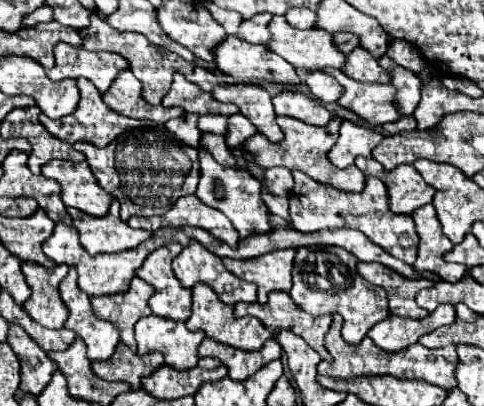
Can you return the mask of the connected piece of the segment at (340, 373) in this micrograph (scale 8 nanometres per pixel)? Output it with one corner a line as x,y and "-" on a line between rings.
333,316
331,330
325,336
325,348
333,356
333,362
321,362
319,364
319,374
333,376
333,378
357,378
357,376
395,376
395,378
415,378
415,380
425,380
429,384
435,384
443,390
451,390
457,386
455,380
455,366
457,366
457,352
455,346
445,346
445,348
425,348
421,344
413,344
411,348
405,348
401,352
383,352
379,346
373,344
371,338
363,338
361,344
351,346
341,338
341,316

